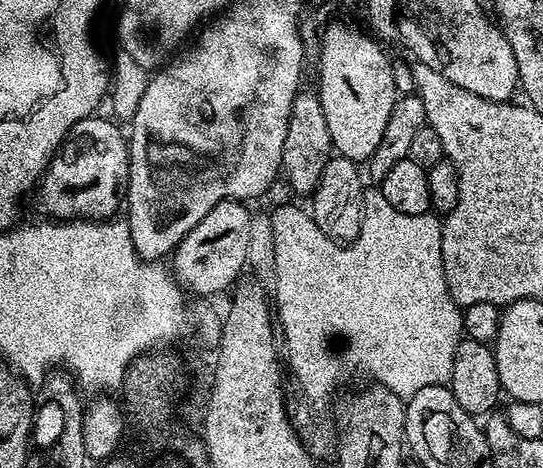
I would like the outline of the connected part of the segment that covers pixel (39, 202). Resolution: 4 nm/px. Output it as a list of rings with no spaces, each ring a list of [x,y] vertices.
[[[99,116],[86,117],[73,126],[70,132],[70,140],[52,157],[47,165],[47,170],[39,178],[39,184],[33,190],[36,207],[41,212],[47,213],[43,215],[54,219],[56,222],[81,221],[84,219],[106,221],[114,218],[118,214],[115,212],[118,209],[120,212],[121,206],[124,204],[127,176],[129,175],[129,159],[131,158],[127,150],[129,141],[124,130],[122,133],[118,129],[120,126],[110,116],[107,116],[108,118]]]

